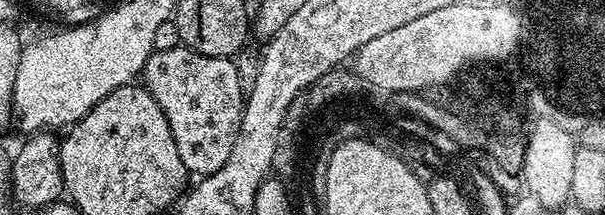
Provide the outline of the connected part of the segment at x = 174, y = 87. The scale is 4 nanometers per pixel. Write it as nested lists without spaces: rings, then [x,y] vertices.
[[[180,44],[177,48],[156,50],[149,56],[141,75],[142,85],[161,104],[173,132],[181,164],[189,172],[206,176],[217,172],[239,135],[245,101],[245,79],[230,58],[201,56],[201,52]]]

